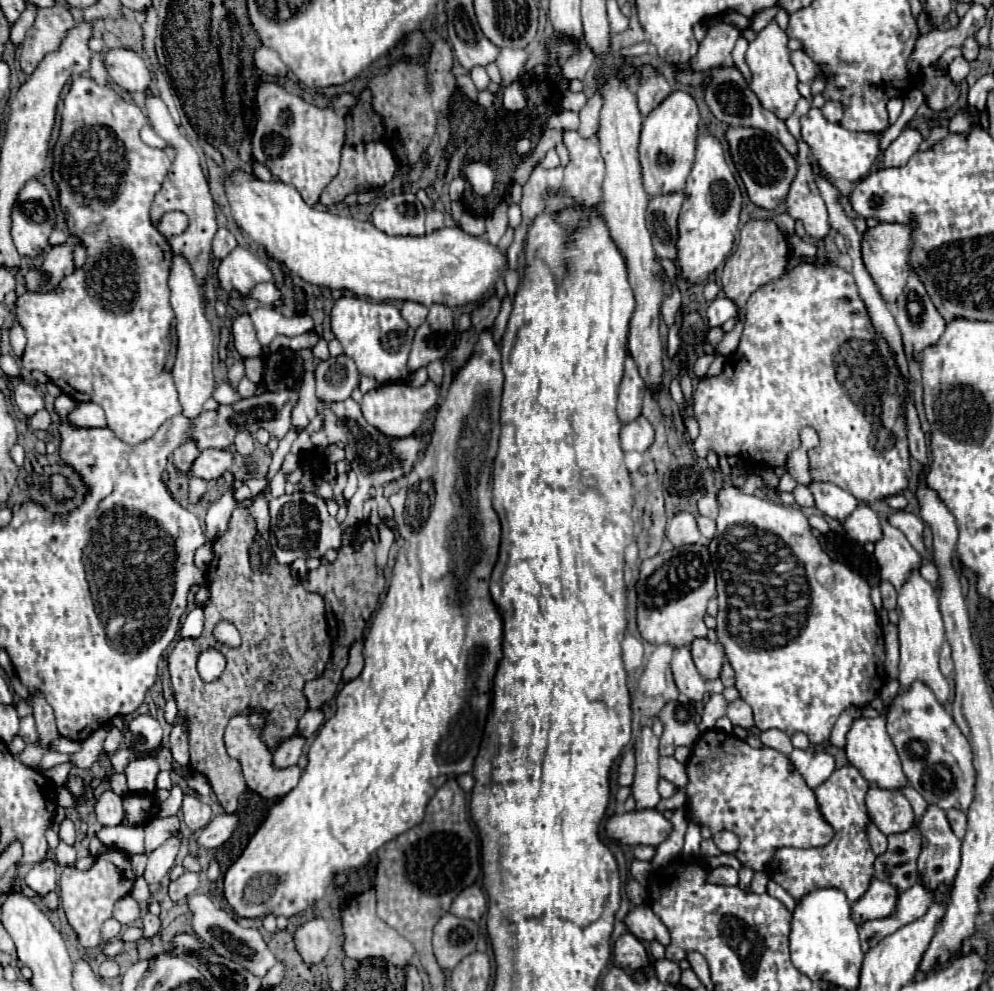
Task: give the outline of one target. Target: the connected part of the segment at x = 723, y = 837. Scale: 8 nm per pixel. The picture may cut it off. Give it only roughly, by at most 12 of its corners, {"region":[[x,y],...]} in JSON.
{"region":[[734,832],[712,836],[722,852],[736,852],[740,842]]}

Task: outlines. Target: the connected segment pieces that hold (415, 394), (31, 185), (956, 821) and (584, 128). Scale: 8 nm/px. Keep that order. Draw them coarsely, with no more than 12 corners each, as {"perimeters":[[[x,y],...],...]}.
{"perimeters":[[[398,382],[364,394],[364,418],[410,436],[438,402],[438,386]],[[26,182],[12,208],[20,256],[46,252],[56,212],[46,186]],[[946,810],[954,834],[962,840],[966,834],[966,814]],[[594,94],[580,110],[578,134],[590,138],[598,130],[602,108],[600,94]]]}

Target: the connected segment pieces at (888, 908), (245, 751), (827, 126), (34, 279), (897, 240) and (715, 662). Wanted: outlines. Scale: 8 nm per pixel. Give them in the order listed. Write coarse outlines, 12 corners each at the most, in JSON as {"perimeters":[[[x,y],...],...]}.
{"perimeters":[[[874,878],[852,904],[854,920],[886,918],[898,888]],[[262,712],[236,714],[224,732],[250,790],[282,798],[300,768],[276,768]],[[818,108],[800,118],[812,160],[834,180],[858,182],[880,134],[850,132]],[[78,236],[52,246],[42,268],[26,274],[30,292],[52,290],[72,274]],[[880,222],[862,236],[862,260],[894,302],[910,274],[914,224]],[[708,638],[690,644],[702,678],[720,676],[726,656]]]}

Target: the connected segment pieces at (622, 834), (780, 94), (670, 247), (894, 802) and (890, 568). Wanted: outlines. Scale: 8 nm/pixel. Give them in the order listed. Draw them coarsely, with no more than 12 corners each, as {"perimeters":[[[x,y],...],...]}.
{"perimeters":[[[656,808],[612,816],[606,832],[622,844],[656,848],[672,822]],[[770,22],[750,42],[750,88],[786,120],[800,100],[788,36]],[[684,194],[652,196],[646,222],[660,258],[676,258]],[[870,787],[865,802],[886,836],[914,826],[899,790]],[[888,518],[874,558],[882,580],[898,588],[922,558]]]}

